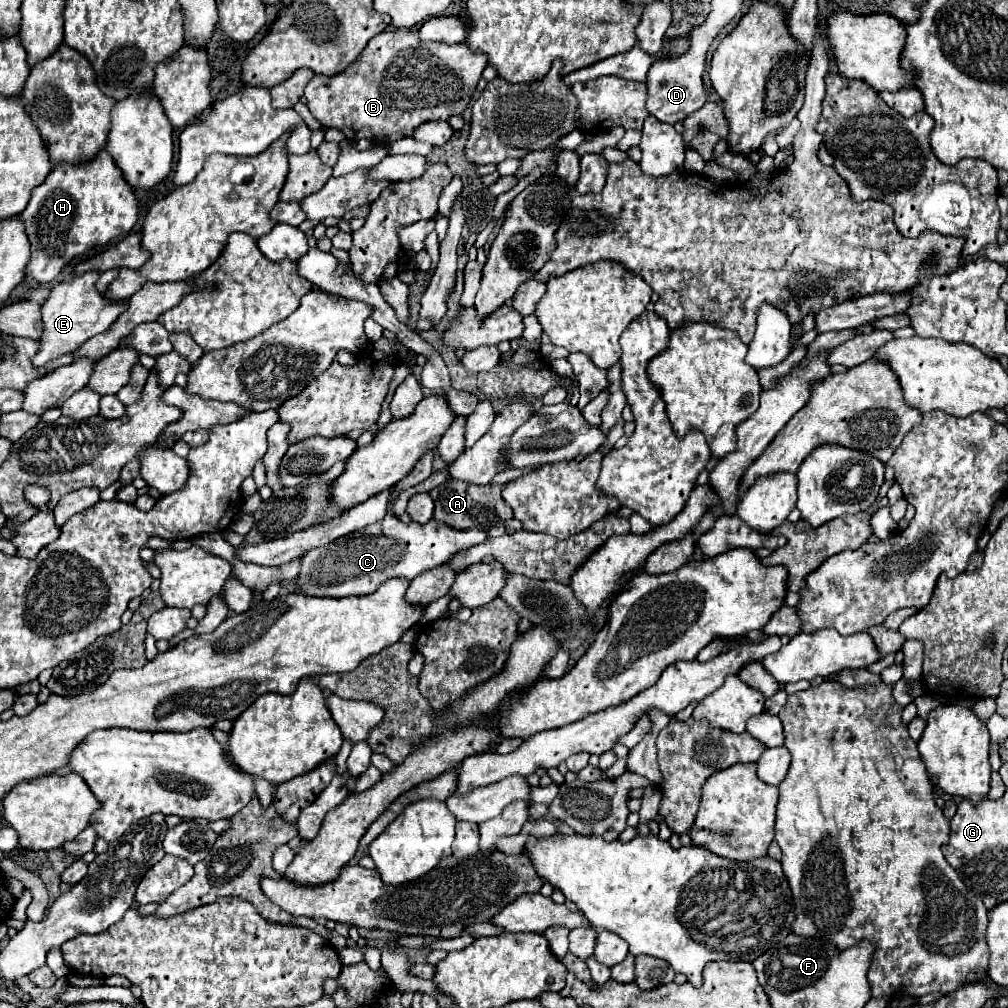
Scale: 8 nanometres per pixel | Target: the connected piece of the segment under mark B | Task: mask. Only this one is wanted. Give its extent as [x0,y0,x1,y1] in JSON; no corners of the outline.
[307,28,487,144]

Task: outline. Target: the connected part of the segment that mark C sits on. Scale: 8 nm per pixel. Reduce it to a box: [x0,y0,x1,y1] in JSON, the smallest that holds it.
[297,452,487,598]

